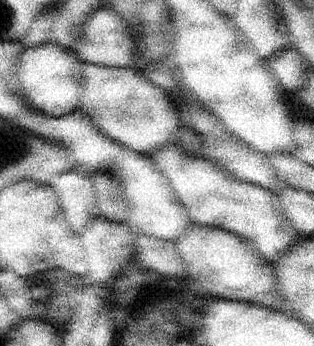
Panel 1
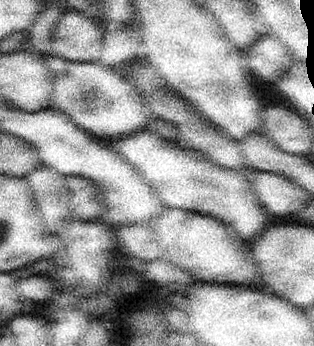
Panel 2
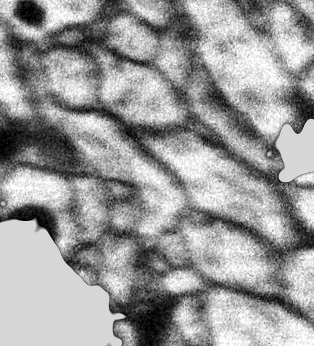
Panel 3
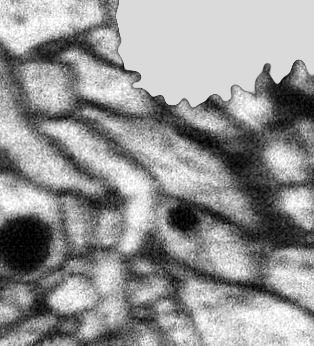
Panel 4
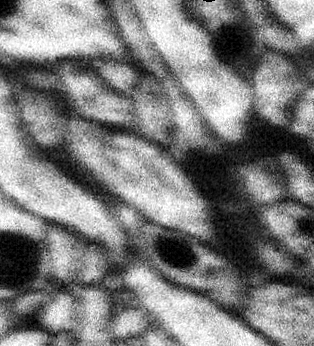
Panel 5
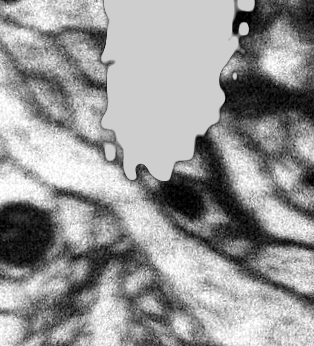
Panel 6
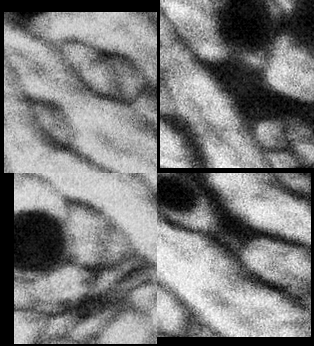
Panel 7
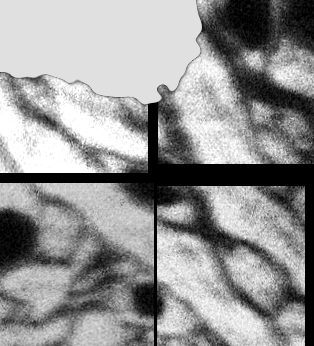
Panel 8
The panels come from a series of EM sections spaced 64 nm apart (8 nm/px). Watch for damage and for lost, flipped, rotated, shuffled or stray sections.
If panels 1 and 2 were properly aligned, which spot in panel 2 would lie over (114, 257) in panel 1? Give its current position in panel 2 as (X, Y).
(97, 249)

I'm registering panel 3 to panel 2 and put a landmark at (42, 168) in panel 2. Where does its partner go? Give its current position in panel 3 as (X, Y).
(84, 168)

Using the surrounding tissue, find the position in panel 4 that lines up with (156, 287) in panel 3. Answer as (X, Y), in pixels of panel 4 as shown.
(143, 290)

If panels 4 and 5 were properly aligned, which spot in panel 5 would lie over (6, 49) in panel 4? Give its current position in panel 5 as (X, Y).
(0, 67)

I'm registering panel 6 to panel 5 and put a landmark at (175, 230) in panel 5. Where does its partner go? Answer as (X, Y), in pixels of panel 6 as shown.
(187, 183)

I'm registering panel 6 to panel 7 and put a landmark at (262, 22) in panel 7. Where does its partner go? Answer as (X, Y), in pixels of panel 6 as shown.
(261, 18)

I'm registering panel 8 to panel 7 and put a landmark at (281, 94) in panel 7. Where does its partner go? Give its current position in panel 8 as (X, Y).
(275, 82)

